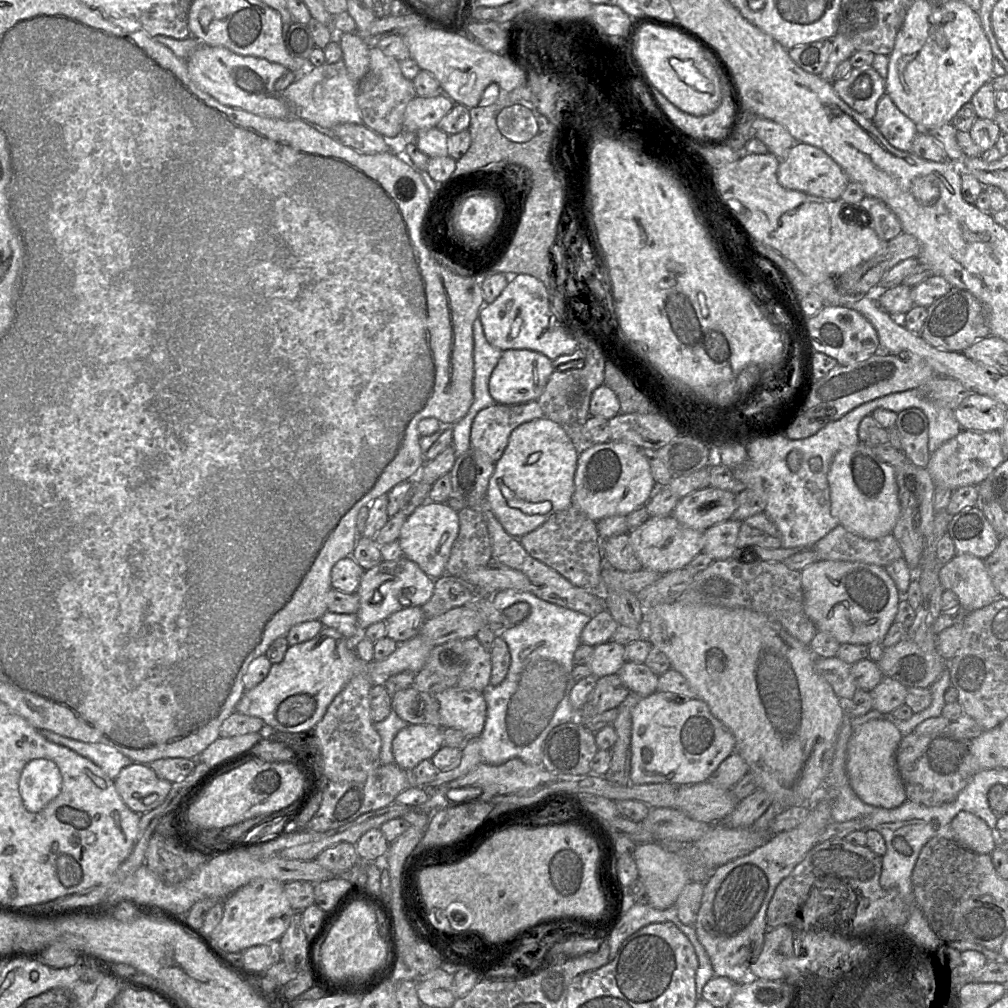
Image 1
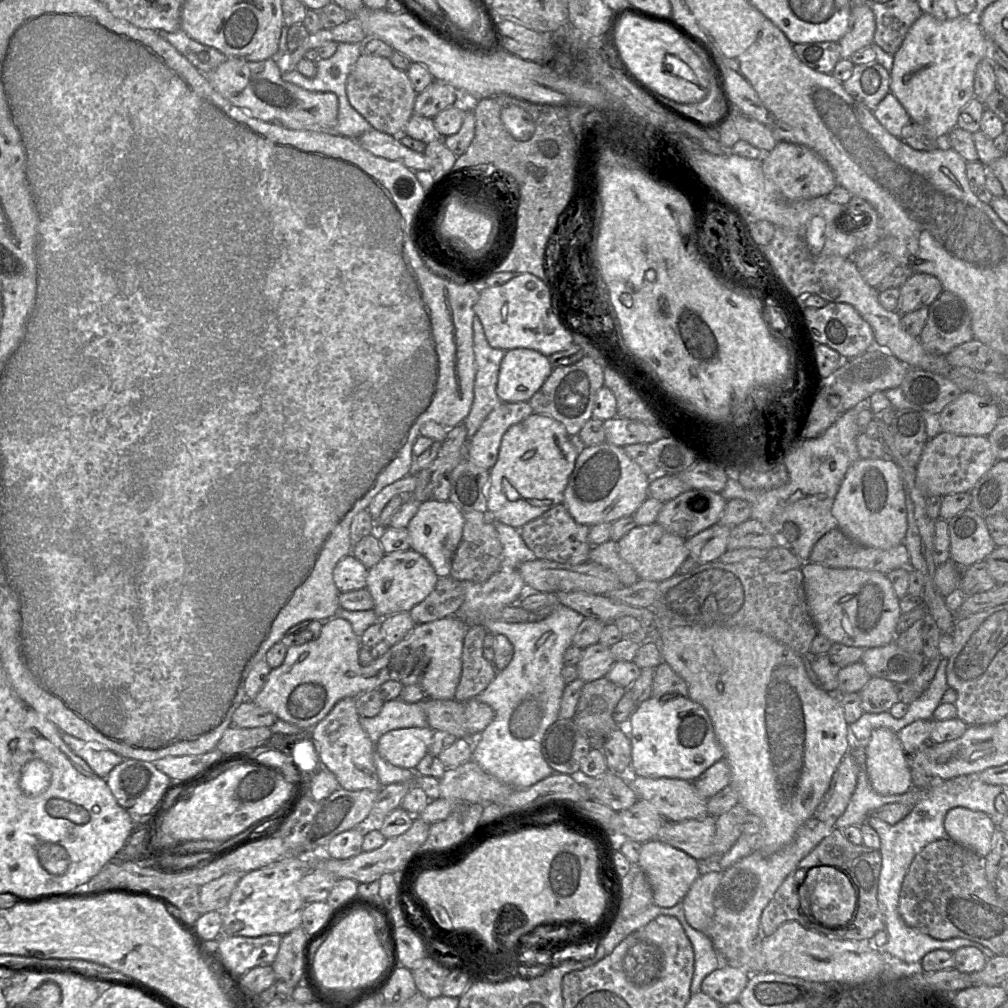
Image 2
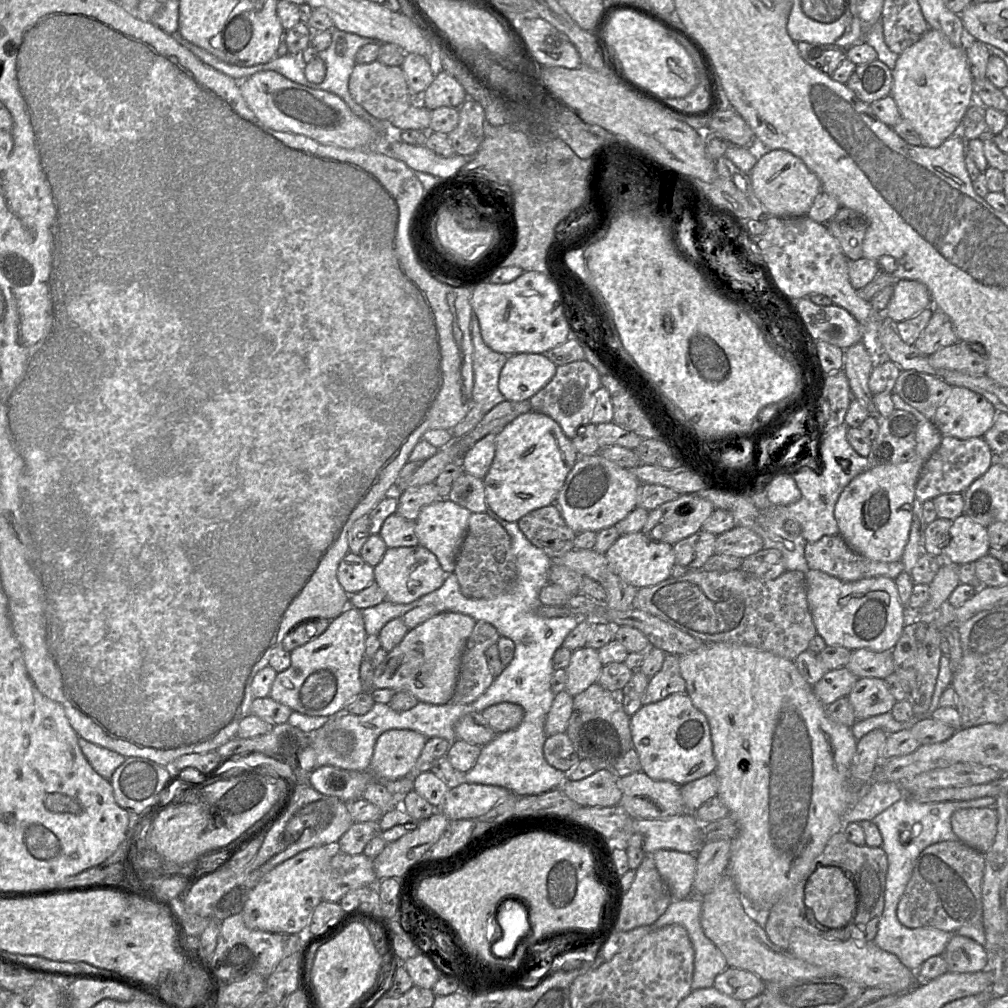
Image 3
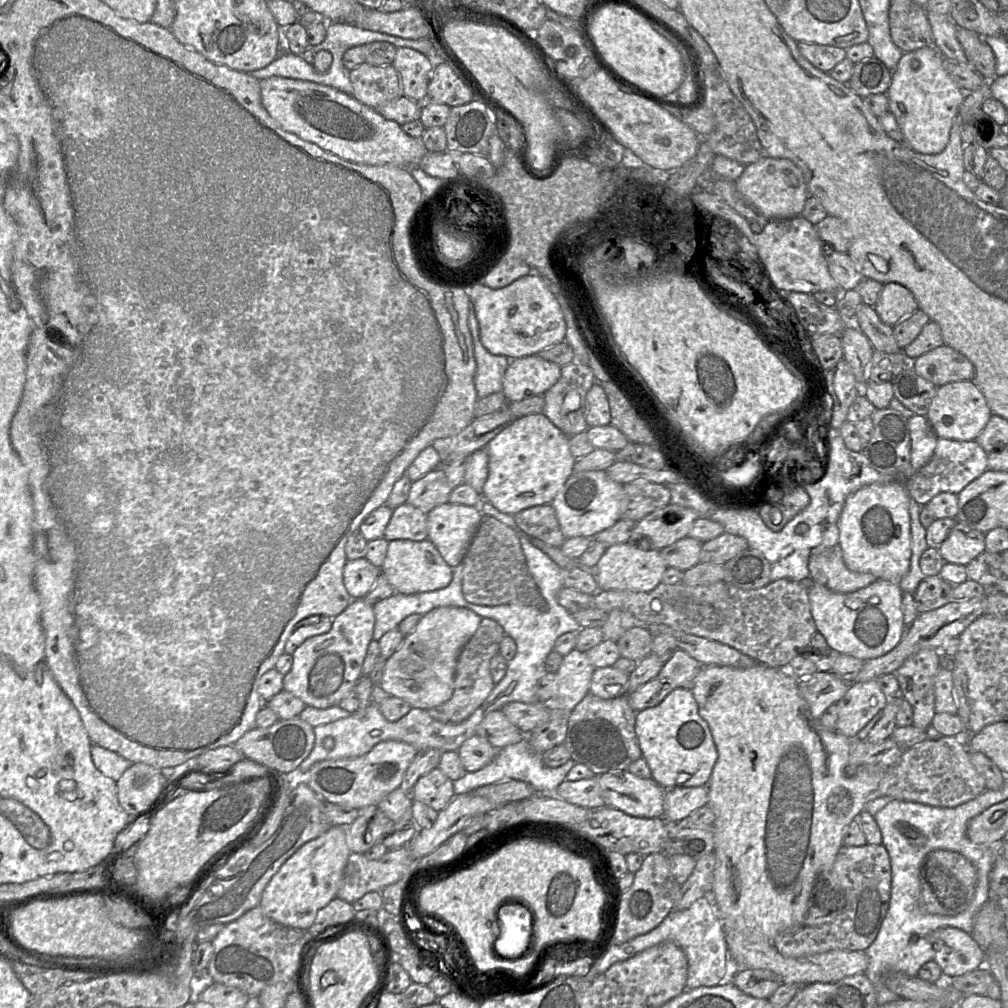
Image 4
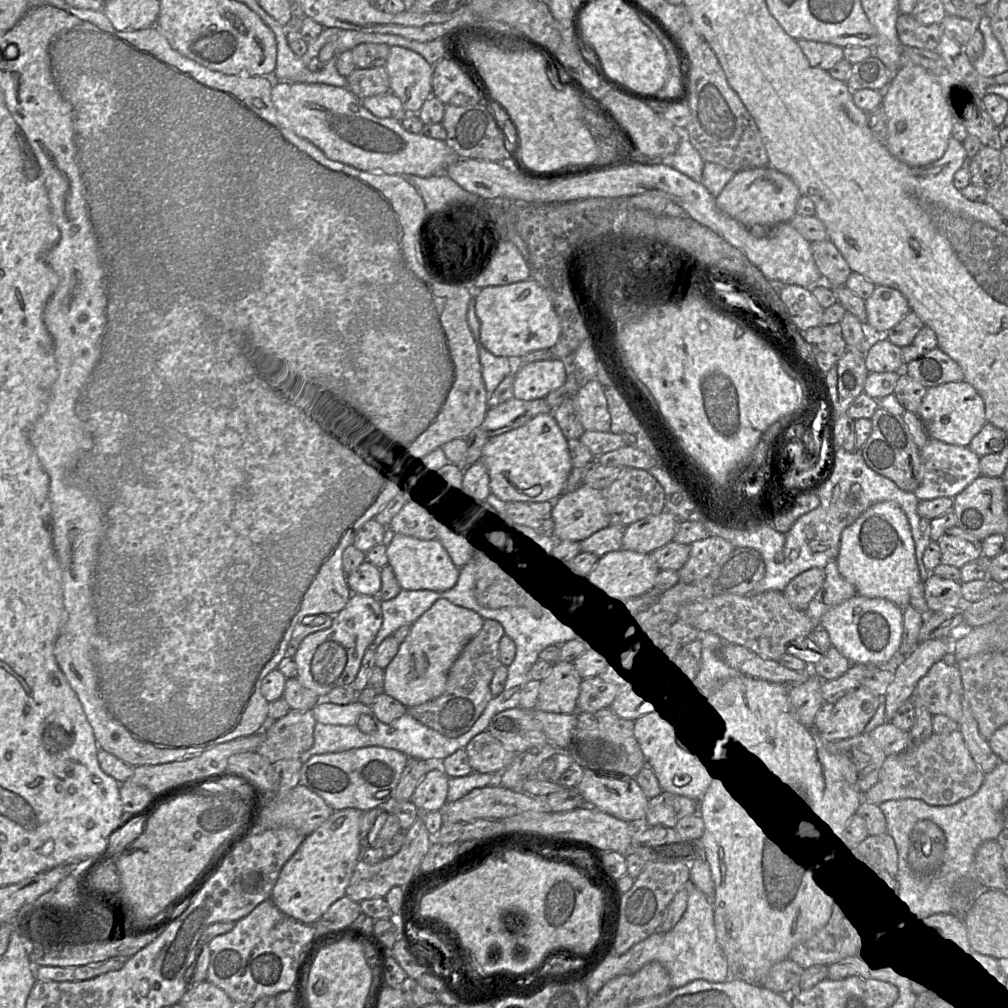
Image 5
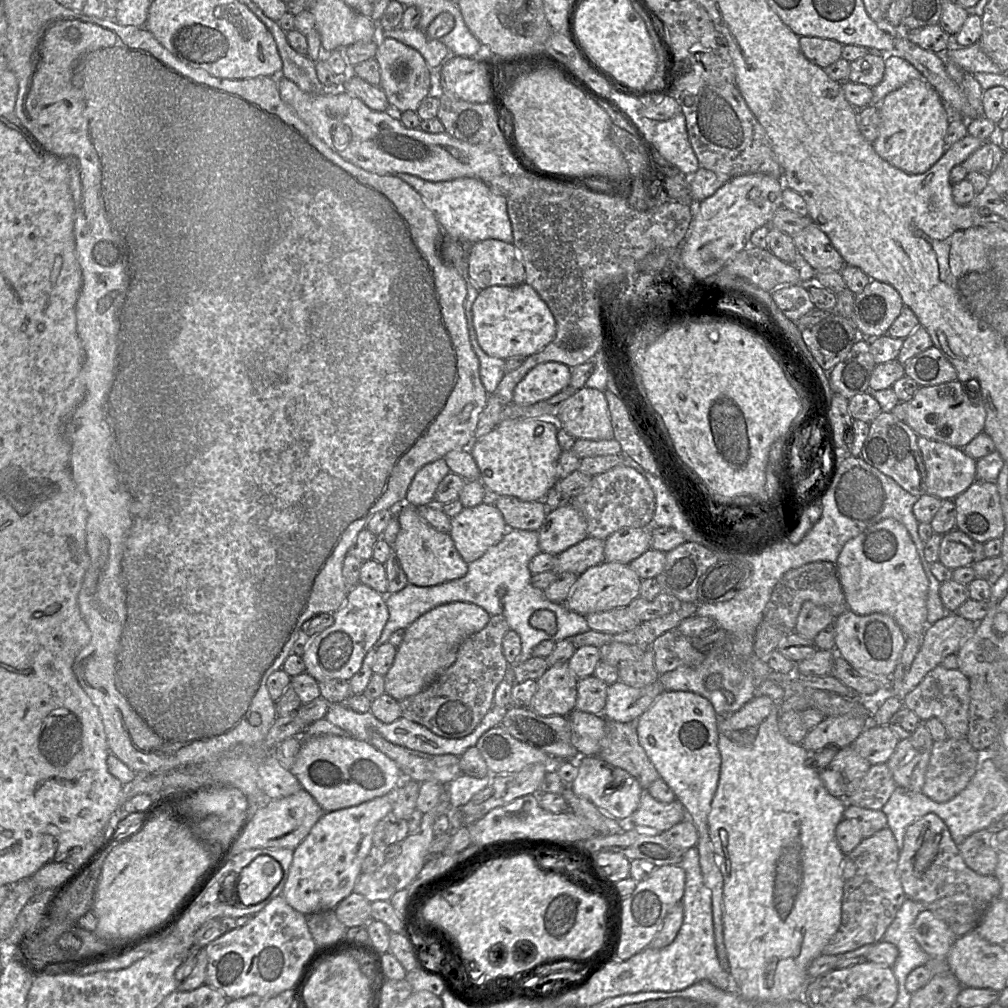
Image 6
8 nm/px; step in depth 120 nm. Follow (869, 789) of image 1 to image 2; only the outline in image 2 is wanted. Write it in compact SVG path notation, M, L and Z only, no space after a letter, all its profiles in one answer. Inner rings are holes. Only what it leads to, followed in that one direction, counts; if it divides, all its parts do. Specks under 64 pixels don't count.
M888 728L871 733L864 744L866 770L872 788L879 794L904 794L912 787L907 753L898 734Z

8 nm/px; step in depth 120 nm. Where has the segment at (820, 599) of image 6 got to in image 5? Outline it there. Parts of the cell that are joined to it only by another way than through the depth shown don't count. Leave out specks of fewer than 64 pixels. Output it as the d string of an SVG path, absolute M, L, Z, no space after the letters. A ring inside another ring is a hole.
M812 568L792 579L782 593L793 608L806 611L824 580L824 568Z

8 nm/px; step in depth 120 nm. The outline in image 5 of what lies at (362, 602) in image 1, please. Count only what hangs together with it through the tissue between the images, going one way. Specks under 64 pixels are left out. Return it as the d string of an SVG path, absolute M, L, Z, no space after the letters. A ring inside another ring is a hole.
M390 534L387 548L388 564L405 590L447 591L454 587L460 574L439 537L413 537Z

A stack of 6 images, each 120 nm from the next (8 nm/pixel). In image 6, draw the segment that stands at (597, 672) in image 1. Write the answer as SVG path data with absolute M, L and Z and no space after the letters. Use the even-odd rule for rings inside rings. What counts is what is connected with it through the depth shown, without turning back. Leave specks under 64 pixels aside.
M568 663L549 667L537 680L537 690L529 707L541 716L568 716L575 710L578 680L569 669Z

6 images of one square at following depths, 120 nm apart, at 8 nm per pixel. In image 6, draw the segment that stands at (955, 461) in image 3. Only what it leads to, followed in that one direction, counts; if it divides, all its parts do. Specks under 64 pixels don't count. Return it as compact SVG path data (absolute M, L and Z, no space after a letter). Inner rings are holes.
M918 436L917 444L926 470L926 494L940 499L955 499L976 480L976 459L968 456L963 448Z

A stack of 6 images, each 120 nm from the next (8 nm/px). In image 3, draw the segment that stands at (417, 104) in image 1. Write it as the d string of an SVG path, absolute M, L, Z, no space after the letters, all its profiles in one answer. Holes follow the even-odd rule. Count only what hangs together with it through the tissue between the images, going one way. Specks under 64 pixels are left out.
M442 70L435 75L420 98L415 99L429 111L439 107L458 109L467 99L467 93L453 76Z

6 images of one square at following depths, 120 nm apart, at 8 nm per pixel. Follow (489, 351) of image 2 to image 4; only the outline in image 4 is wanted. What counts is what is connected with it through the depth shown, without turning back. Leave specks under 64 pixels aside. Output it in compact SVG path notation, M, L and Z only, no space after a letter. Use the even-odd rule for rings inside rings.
M470 301L468 325L471 331L476 361L475 387L478 398L502 392L504 373L511 360L503 355L491 354L480 341L479 323Z

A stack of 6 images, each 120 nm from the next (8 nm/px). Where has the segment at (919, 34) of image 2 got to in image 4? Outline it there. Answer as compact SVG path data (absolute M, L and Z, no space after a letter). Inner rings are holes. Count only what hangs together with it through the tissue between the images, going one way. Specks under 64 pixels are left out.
M934 45L903 53L892 72L886 92L891 112L903 133L904 143L922 154L938 154L949 142L950 131L964 99L963 91L944 68L944 57Z

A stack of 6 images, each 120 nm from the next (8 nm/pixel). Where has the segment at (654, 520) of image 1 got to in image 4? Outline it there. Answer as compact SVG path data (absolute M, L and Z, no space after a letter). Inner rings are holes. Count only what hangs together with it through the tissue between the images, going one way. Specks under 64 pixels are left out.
M625 542L608 547L592 571L601 591L648 592L662 582L662 575L666 569L667 565L660 550L643 550L636 543Z

